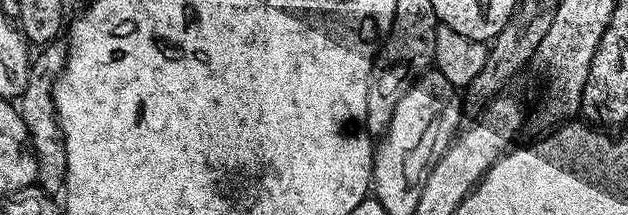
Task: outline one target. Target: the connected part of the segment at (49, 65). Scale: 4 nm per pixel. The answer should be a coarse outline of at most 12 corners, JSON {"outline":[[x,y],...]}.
{"outline":[[60,38],[34,55],[17,100],[46,195],[65,186],[52,87],[67,61]]}

